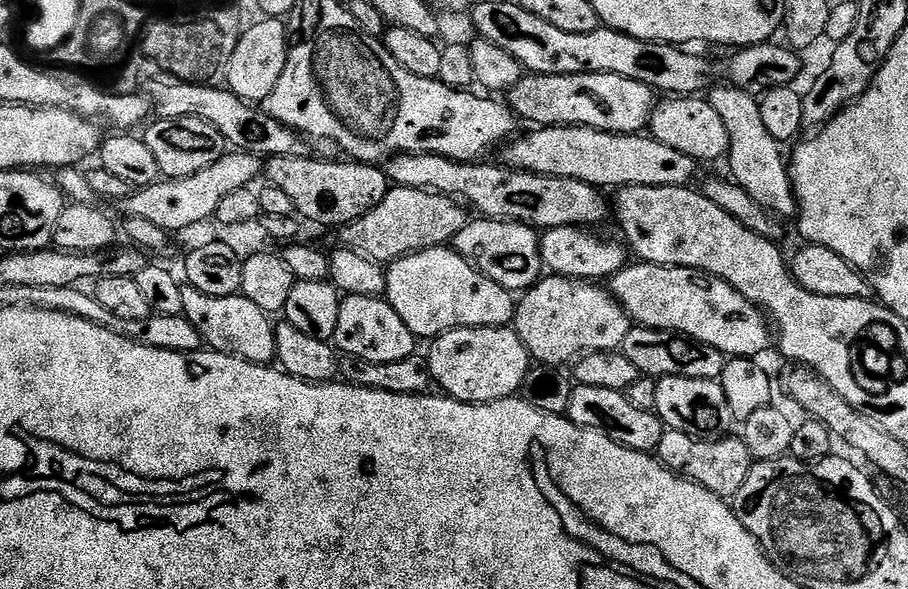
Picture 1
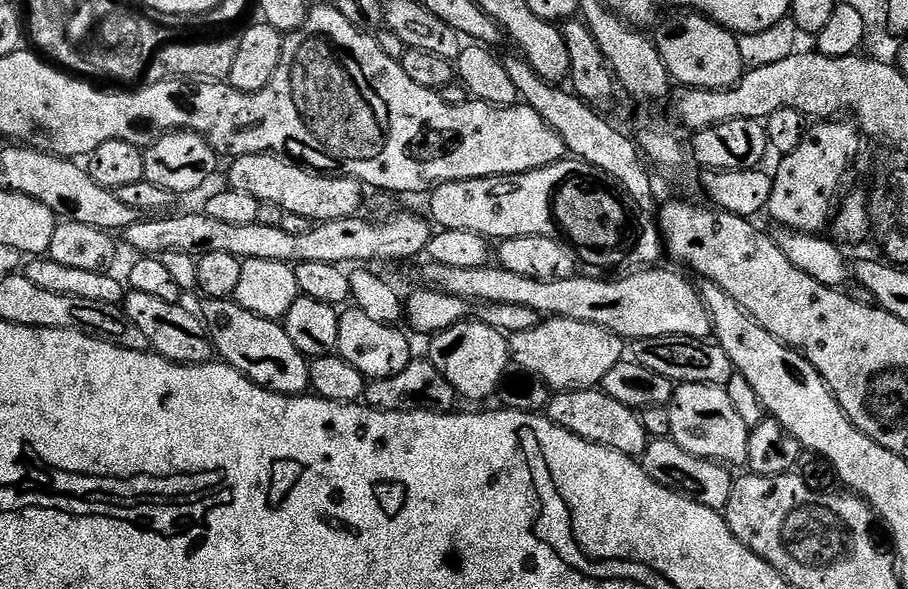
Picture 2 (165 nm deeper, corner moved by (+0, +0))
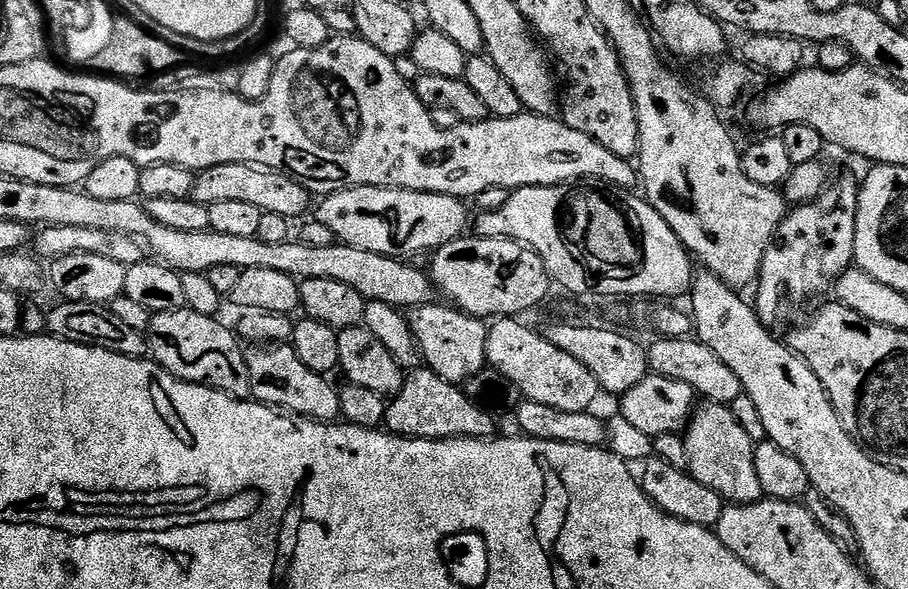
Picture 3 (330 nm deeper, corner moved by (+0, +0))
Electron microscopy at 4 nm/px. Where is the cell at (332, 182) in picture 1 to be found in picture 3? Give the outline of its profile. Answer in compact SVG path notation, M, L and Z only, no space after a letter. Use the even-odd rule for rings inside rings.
M222 162L222 166L210 166L197 171L195 177L190 199L199 204L250 202L250 206L258 206L260 212L282 214L289 218L302 215L308 208L308 189L295 176L281 172L279 168L254 162Z

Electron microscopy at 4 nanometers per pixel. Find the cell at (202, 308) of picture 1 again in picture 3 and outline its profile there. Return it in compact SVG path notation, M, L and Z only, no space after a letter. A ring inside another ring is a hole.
M269 343L247 349L252 396L261 404L271 404L310 420L332 422L340 416L340 393L328 385L327 375L307 368L291 343Z

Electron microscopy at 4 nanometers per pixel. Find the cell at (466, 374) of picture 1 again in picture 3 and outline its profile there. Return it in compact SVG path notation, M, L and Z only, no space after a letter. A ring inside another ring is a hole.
M433 302L411 309L407 313L407 318L408 325L411 326L417 342L420 343L423 363L442 378L446 378L446 382L464 386L478 373L484 371L488 364L486 338L489 325L481 317L466 314L455 306Z

